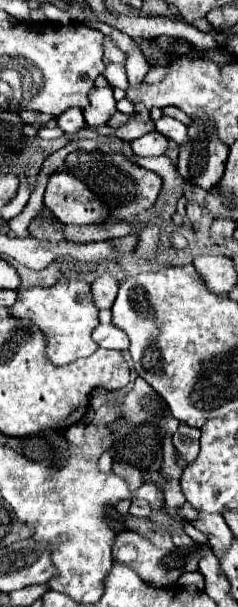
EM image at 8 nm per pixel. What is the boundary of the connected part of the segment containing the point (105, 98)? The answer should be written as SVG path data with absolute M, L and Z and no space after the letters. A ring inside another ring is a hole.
M94 89L90 93L90 107L84 111L84 119L90 127L100 127L106 125L108 119L116 111L116 101L112 97L112 89Z

